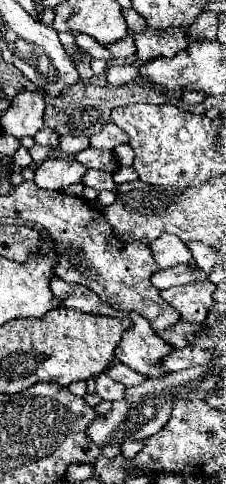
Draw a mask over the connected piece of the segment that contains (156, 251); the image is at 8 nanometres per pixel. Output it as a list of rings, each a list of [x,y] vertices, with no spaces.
[[[162,235],[154,241],[150,241],[148,247],[150,247],[156,263],[162,269],[170,269],[176,265],[190,265],[190,267],[196,265],[188,247],[174,235]]]

